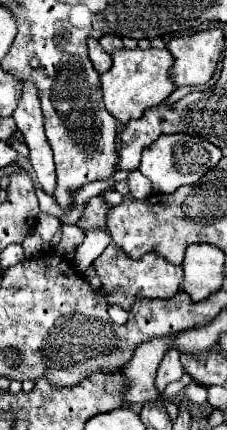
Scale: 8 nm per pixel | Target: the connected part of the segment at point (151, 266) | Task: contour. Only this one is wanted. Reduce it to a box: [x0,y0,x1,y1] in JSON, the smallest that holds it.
[94,244,184,310]

